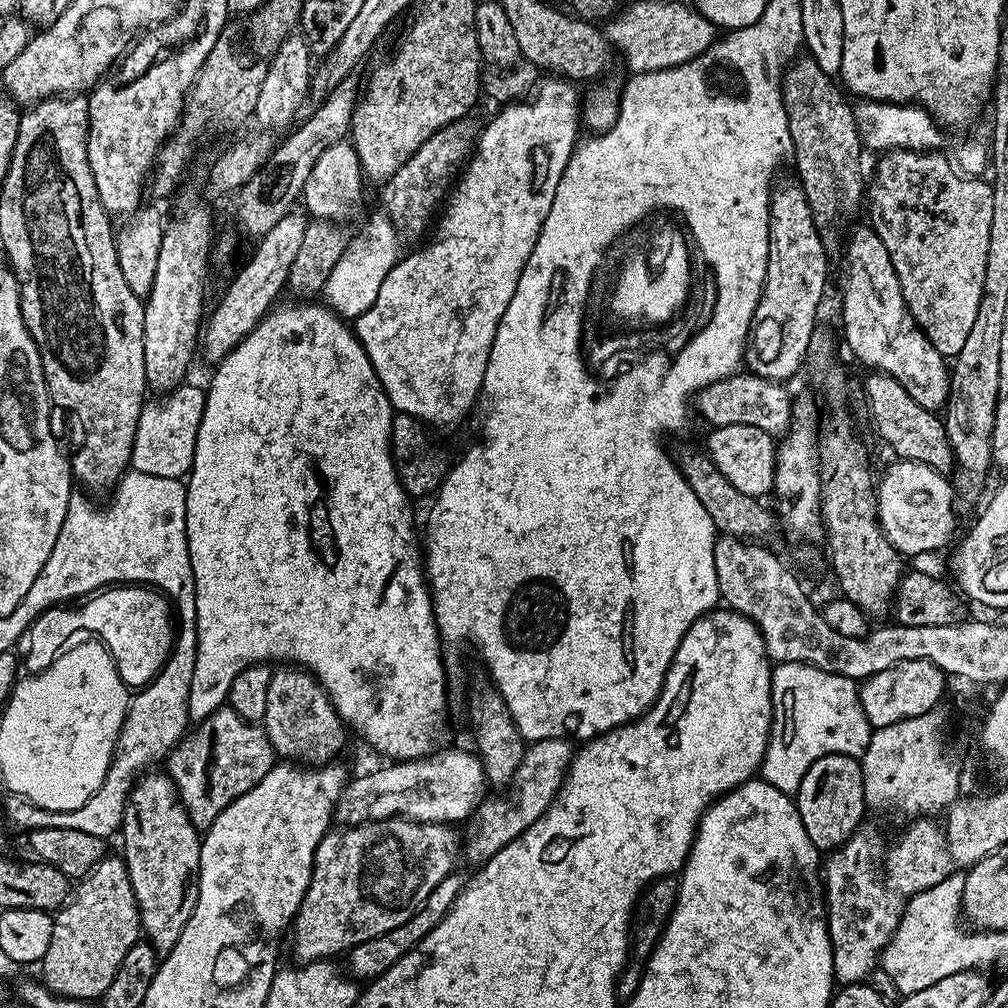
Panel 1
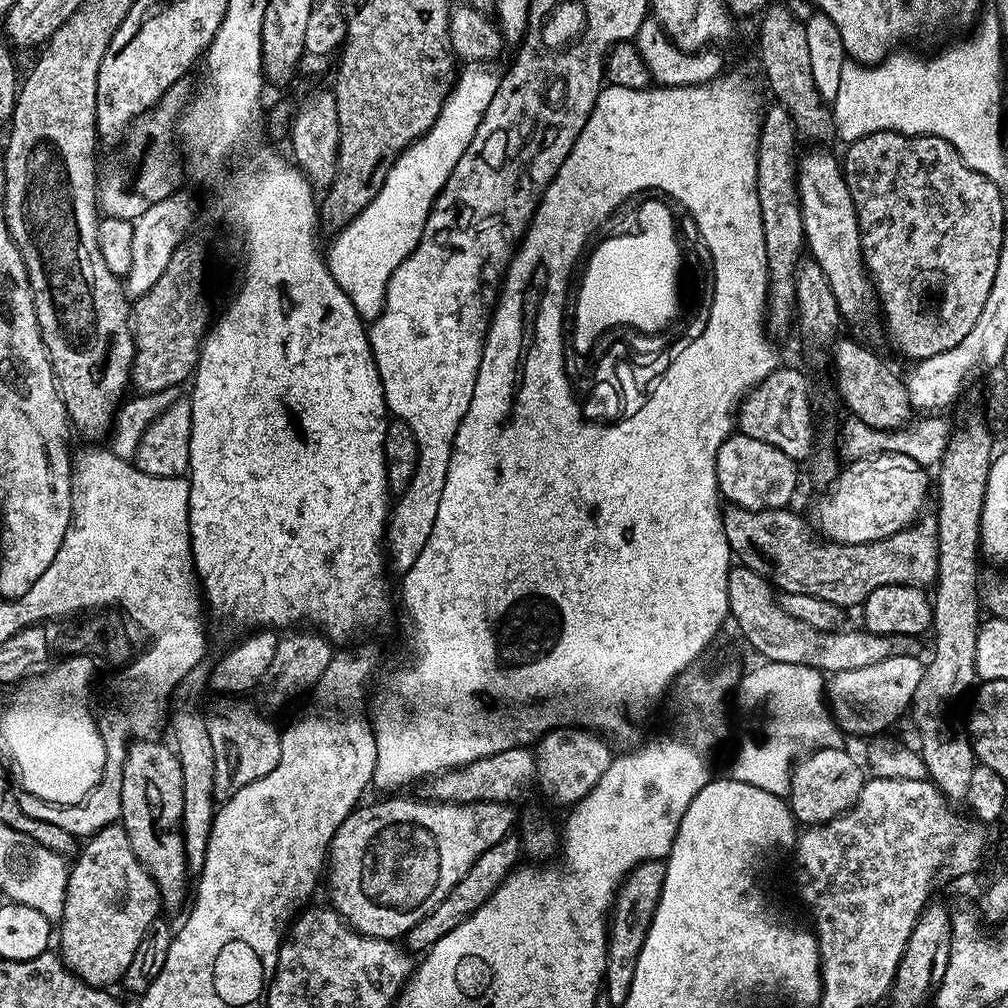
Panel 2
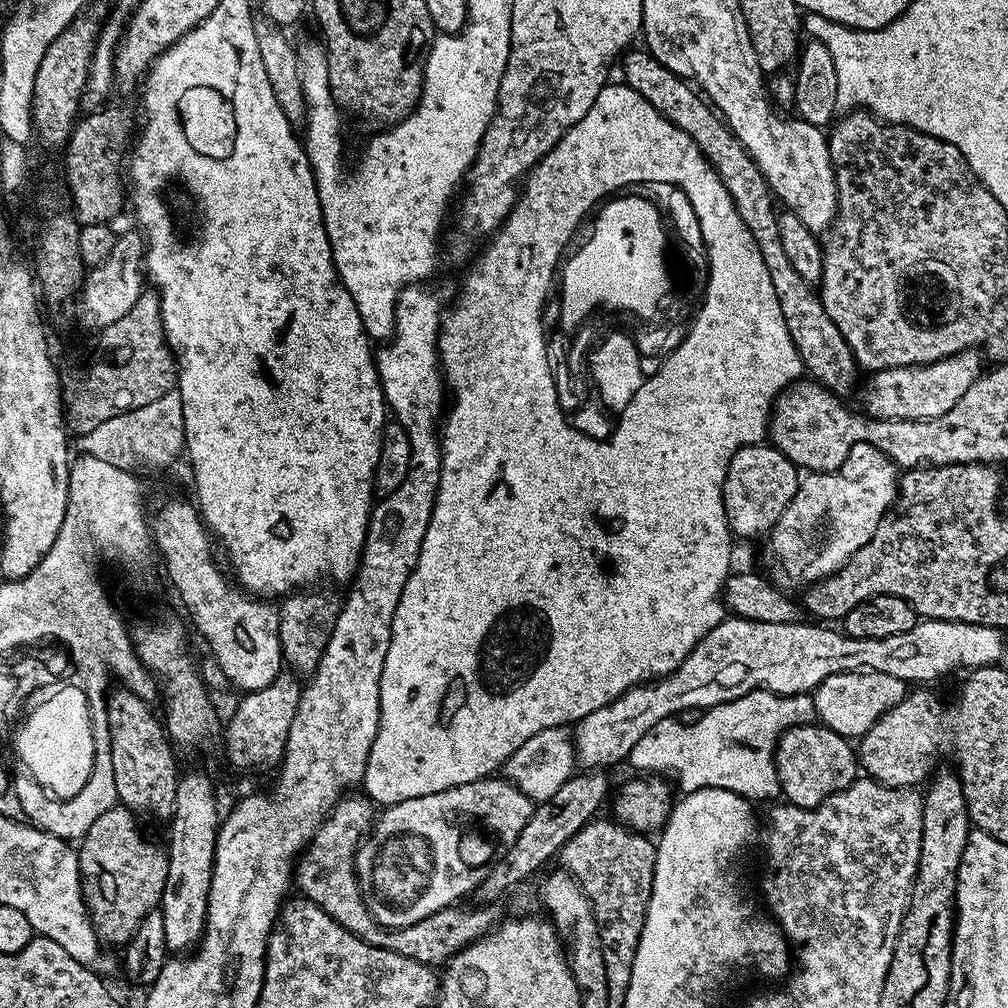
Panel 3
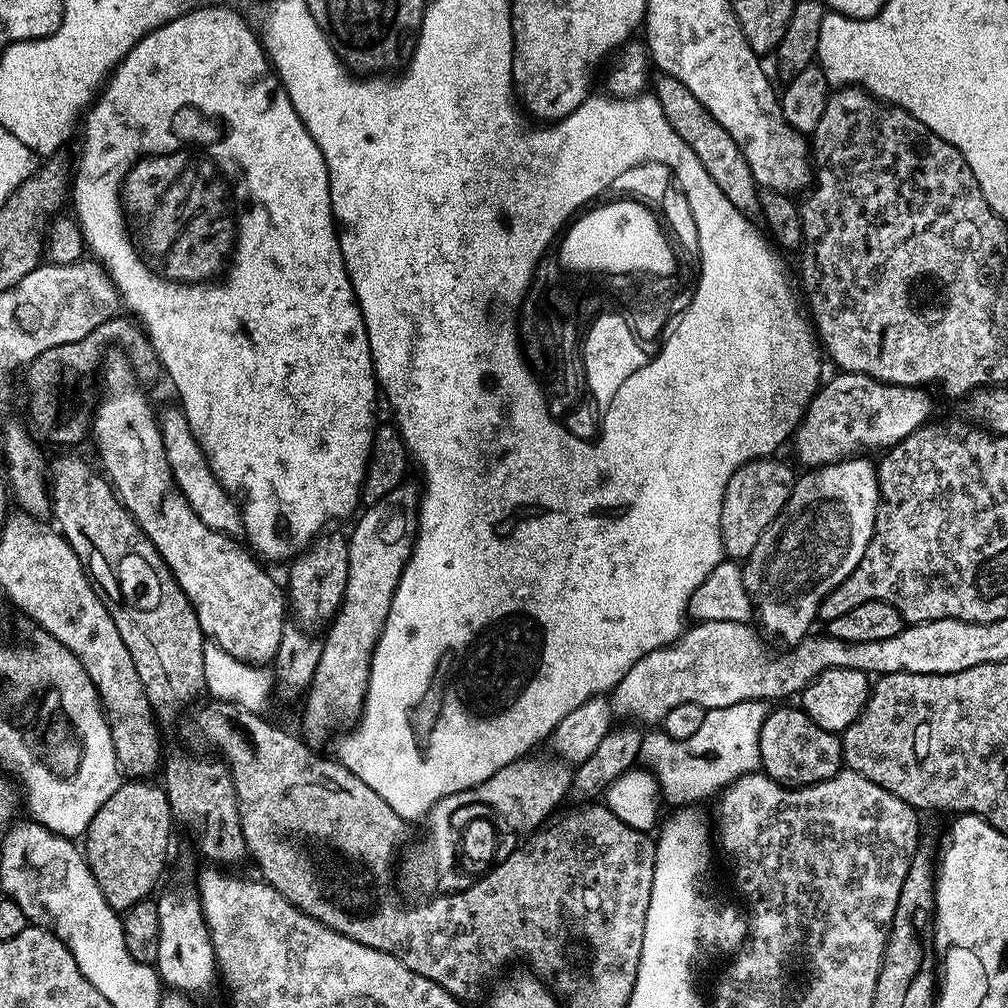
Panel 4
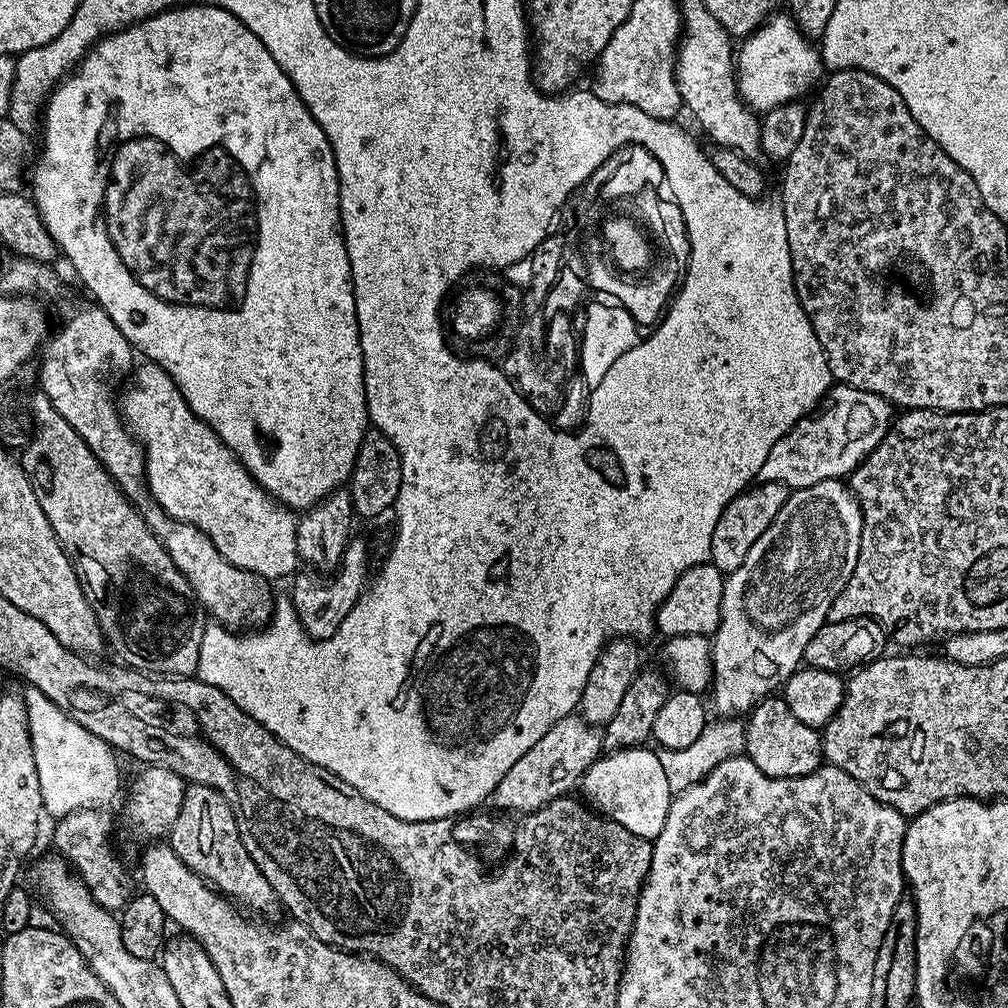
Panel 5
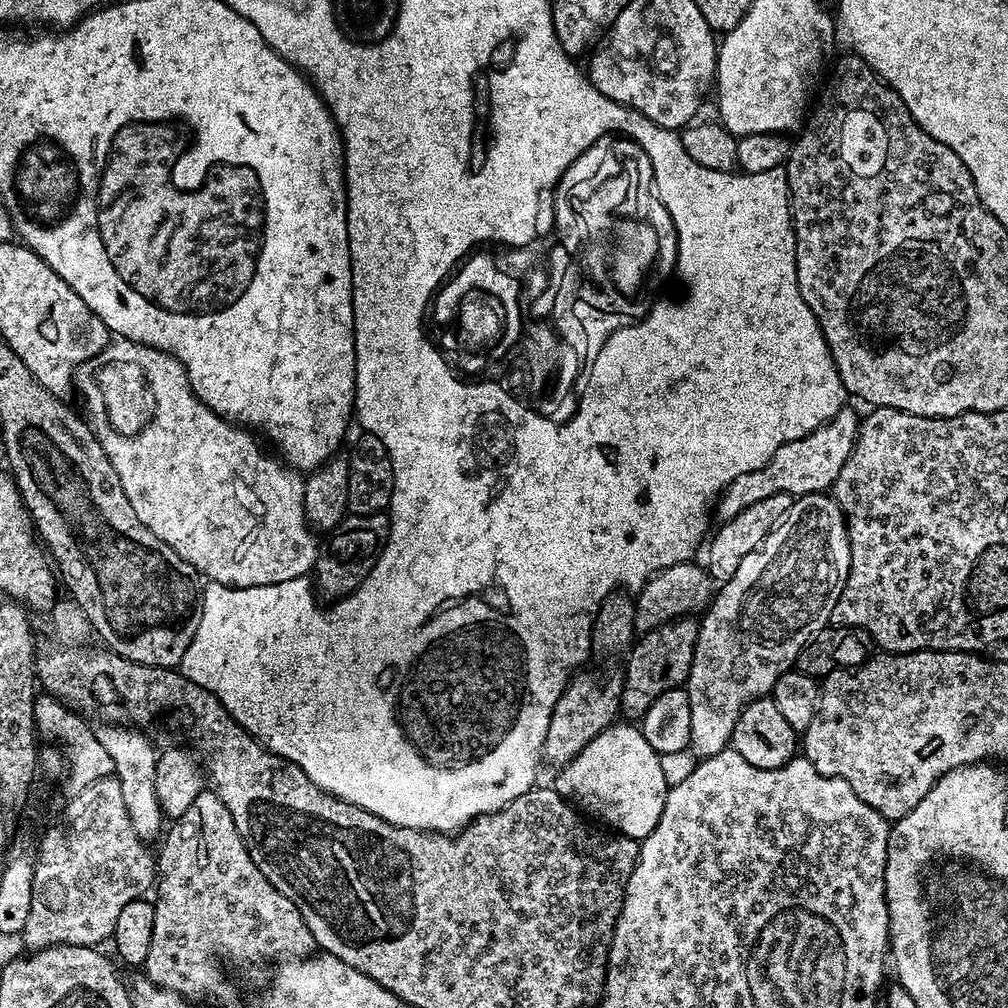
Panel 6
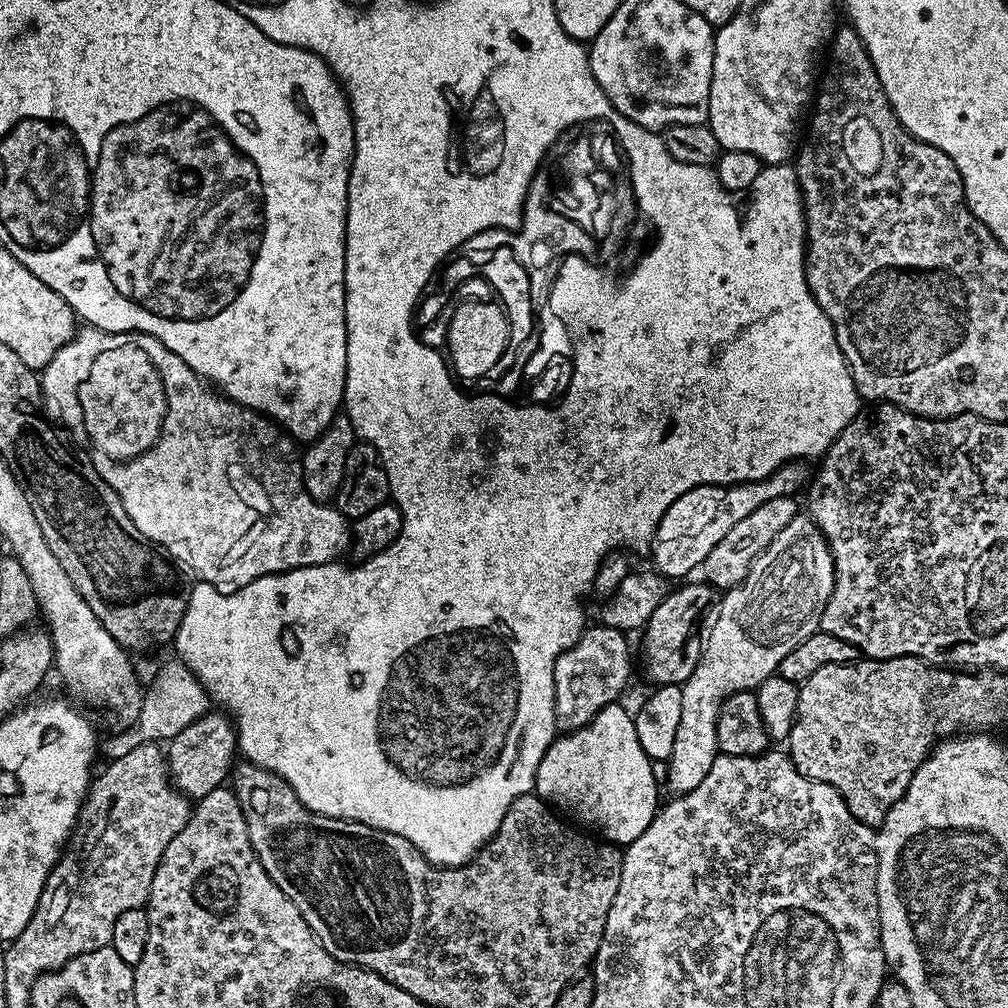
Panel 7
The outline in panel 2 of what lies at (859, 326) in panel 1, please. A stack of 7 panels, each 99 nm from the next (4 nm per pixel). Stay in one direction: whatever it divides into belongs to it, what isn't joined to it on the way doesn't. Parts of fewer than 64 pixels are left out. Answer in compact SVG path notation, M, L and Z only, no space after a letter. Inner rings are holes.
M808 152L805 156L803 153L796 170L796 189L800 194L807 251L822 266L826 278L830 278L830 290L834 290L841 317L852 324L868 324L875 316L877 319L876 287L864 265L858 214L844 180L841 161L828 152Z

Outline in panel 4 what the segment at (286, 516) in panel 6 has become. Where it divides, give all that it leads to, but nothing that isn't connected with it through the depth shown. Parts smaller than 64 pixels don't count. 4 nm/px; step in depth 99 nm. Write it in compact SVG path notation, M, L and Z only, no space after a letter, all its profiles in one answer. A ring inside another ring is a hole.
M173 406L164 412L164 417L159 417L160 433L164 443L165 457L168 459L168 466L172 471L172 481L176 483L181 496L186 498L186 502L202 518L206 526L210 526L219 532L236 534L242 528L242 508L236 504L228 489L221 486L216 480L216 475L210 470L208 460L204 456L204 451L200 448L200 443L194 438L190 426L186 422L183 411L179 407Z

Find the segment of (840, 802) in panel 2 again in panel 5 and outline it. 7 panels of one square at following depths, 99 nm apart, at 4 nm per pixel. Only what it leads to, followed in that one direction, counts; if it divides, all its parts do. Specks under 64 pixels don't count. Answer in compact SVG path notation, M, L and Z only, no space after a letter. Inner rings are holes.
M779 695L764 697L752 709L746 720L746 755L762 770L762 774L774 778L794 778L817 772L824 760L824 742L817 729L806 726L794 718L790 706Z

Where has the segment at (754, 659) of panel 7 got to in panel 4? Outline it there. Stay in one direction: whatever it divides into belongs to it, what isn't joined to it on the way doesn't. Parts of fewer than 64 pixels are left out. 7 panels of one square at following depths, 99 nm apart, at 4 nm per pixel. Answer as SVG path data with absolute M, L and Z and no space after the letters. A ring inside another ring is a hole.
M845 458L837 460L835 464L825 464L822 468L813 468L805 471L797 479L796 485L792 488L792 497L786 502L786 506L777 516L775 522L762 534L762 538L758 538L758 542L754 546L754 550L748 555L747 560L743 561L742 571L744 574L744 585L748 588L748 597L754 605L755 615L760 616L759 627L769 632L770 635L776 636L780 632L782 639L788 643L788 646L795 646L809 635L808 632L812 628L812 623L817 623L820 615L820 603L829 596L834 589L845 580L858 566L858 562L866 554L866 546L872 537L872 531L876 525L876 514L882 504L882 488L878 483L878 468L875 463L872 464L868 458Z

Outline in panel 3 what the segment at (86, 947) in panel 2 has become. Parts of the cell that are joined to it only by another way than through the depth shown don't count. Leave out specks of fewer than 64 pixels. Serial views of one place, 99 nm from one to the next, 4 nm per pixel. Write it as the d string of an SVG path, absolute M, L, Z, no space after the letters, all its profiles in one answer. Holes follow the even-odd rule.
M117 804L90 826L77 849L84 902L96 927L96 935L101 943L118 948L127 945L137 932L142 918L159 907L168 869L168 855L165 849L146 840L140 834L137 820L137 815L131 809Z

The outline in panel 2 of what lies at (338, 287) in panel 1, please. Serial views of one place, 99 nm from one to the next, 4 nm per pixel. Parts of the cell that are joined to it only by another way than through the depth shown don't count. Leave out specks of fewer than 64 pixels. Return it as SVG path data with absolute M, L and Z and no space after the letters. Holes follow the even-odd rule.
M469 63L461 68L460 77L455 77L454 87L428 133L418 137L388 165L382 188L370 206L335 233L336 241L332 249L327 249L328 269L334 282L354 302L354 310L365 322L380 317L392 272L419 246L436 195L444 189L458 158L470 146L484 120L486 106L490 106L490 98L494 98L500 85L500 76L492 73L487 63Z

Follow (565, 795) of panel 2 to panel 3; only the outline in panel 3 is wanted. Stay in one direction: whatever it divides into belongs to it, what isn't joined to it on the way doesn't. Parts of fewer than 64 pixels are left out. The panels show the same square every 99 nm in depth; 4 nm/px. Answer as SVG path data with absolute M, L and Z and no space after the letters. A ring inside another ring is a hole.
M725 618L710 634L706 634L690 650L688 657L667 676L659 677L655 682L637 684L626 690L614 702L586 714L586 718L577 720L571 729L572 744L576 747L576 759L585 769L608 770L611 764L627 761L630 750L637 745L638 738L646 734L655 724L670 716L677 717L680 712L698 708L705 710L742 698L756 689L774 692L779 696L794 696L798 693L811 693L826 678L843 672L881 672L905 682L912 680L936 680L954 668L967 670L987 668L995 665L1004 652L1005 633L998 628L985 624L959 624L956 620L921 619L909 632L894 634L890 638L854 638L844 635L843 631L825 626L820 622L804 624L771 624L757 620Z

